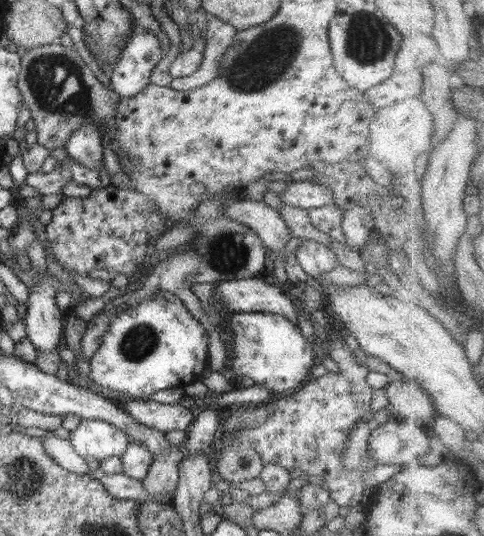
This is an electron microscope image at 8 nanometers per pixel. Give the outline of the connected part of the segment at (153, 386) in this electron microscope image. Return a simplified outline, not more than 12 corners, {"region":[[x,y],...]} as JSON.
{"region":[[154,290],[125,308],[89,360],[128,398],[198,381],[206,329]]}

